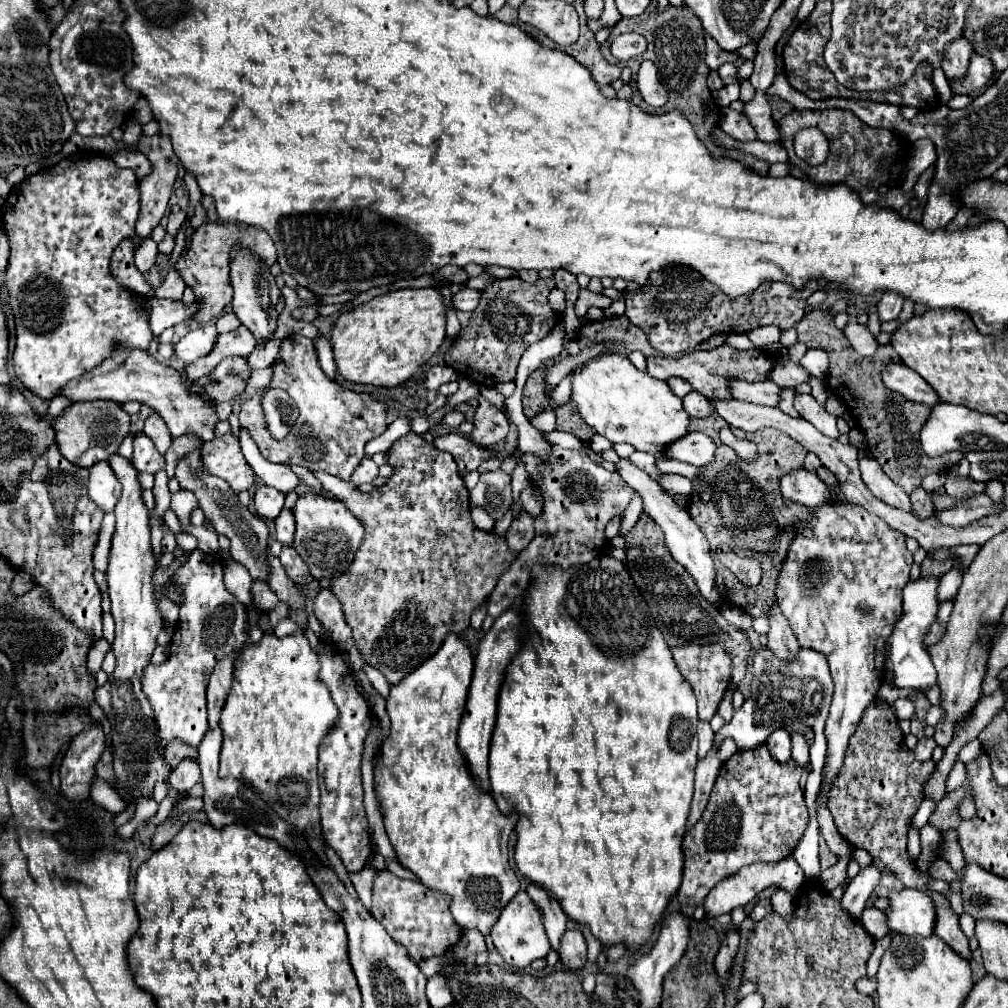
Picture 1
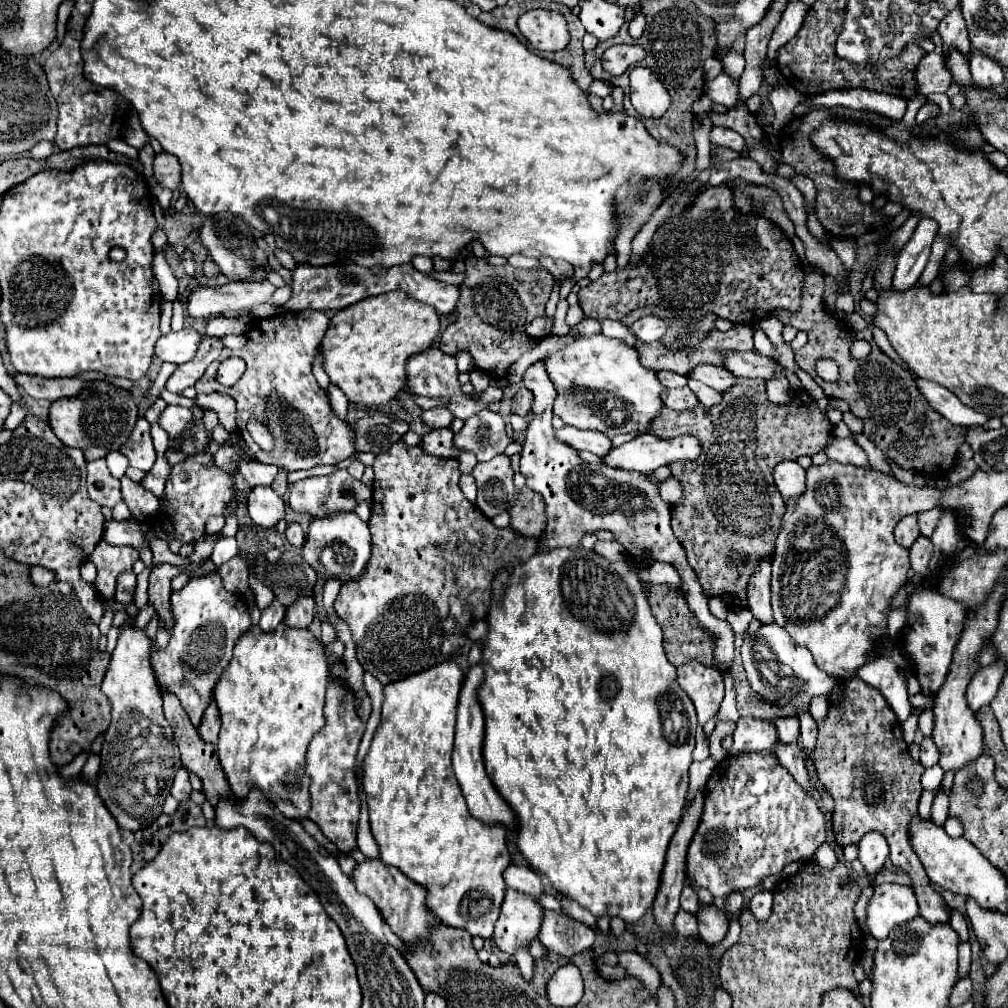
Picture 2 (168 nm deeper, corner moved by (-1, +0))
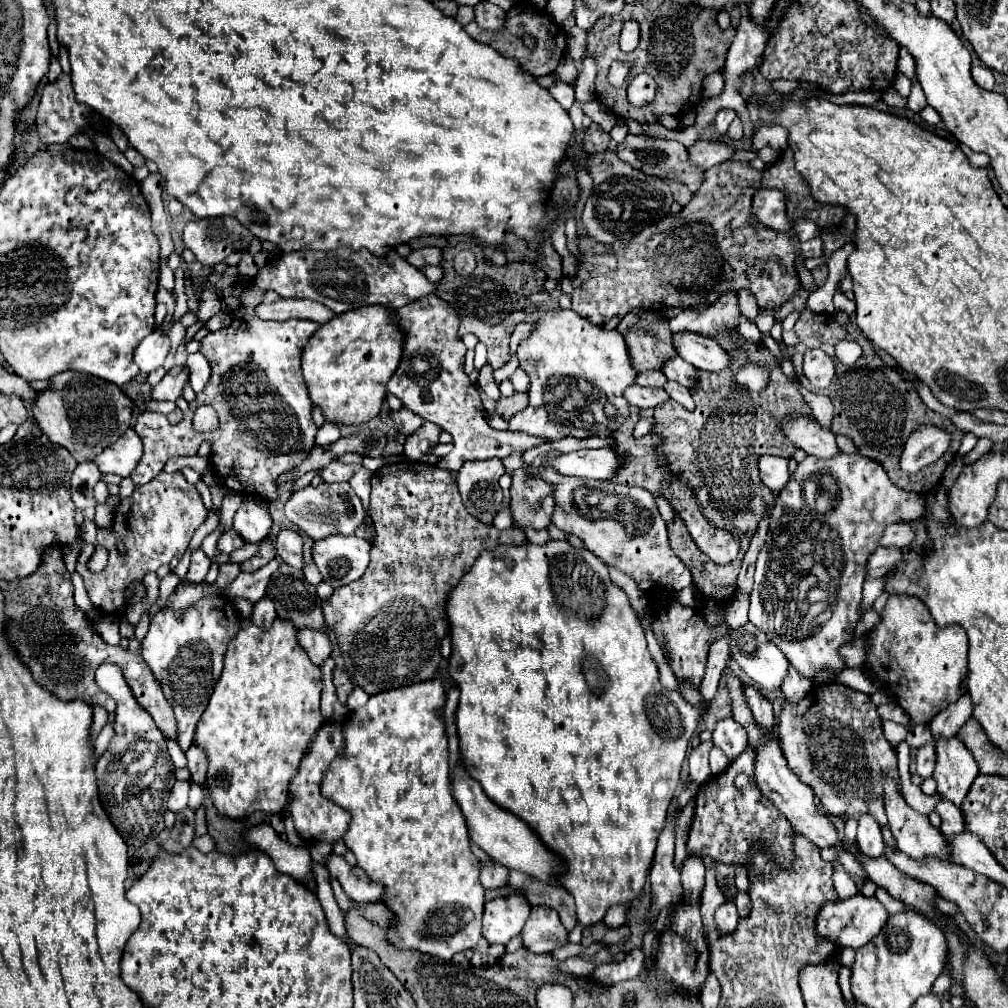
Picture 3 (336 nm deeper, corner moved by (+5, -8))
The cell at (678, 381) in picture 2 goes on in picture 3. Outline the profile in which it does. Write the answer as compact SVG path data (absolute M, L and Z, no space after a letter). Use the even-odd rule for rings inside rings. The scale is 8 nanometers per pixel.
M650 369L650 371L638 373L636 383L638 383L638 385L644 385L644 387L662 387L662 385L666 383L666 377L664 377L664 373L658 371L658 369Z

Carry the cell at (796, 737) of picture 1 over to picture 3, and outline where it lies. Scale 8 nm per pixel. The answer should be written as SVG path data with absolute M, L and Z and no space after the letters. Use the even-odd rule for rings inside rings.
M742 683L742 691L744 691L744 695L746 695L746 701L748 701L748 707L750 707L754 719L756 719L762 727L774 729L774 727L776 727L776 715L774 715L774 711L772 711L772 703L770 703L766 697L762 697L762 693L760 693L756 687L752 687L752 685Z

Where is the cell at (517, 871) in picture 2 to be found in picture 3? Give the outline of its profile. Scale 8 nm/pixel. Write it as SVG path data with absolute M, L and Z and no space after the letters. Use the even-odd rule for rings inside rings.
M480 861L480 881L484 889L498 889L506 885L508 879L508 869L504 865L498 865L494 861Z

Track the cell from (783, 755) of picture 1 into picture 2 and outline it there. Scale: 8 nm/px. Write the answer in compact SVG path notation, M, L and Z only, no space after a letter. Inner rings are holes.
M740 717L734 731L734 745L730 753L742 753L742 751L770 751L774 753L778 745L778 731L774 729L774 723L760 721L754 717Z

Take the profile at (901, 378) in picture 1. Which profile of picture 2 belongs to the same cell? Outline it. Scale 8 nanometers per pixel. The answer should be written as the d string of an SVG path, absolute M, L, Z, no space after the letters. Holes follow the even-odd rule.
M916 379L916 385L918 391L926 397L926 401L930 401L930 405L934 405L934 409L938 409L938 413L942 413L954 425L970 427L970 425L984 425L988 421L988 417L960 403L960 399L952 391L946 391L942 385L926 379Z

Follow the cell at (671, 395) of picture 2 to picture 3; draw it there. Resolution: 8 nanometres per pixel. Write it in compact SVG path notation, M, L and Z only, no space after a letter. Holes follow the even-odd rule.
M630 385L630 387L624 391L624 399L626 399L630 405L648 409L648 407L656 407L656 405L668 401L670 397L668 397L668 393L666 393L664 389L642 387L642 385Z

